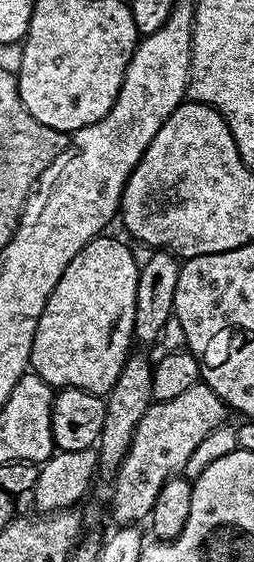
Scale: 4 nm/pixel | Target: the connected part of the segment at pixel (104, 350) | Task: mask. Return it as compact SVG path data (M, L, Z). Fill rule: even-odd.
M102 235L96 237L94 241L88 241L83 247L83 251L79 251L79 255L75 255L75 259L71 259L71 263L67 263L67 271L63 271L63 275L59 279L59 283L55 283L55 291L47 299L47 303L43 307L43 315L37 324L35 331L35 339L31 347L31 355L29 356L29 364L32 372L40 375L48 385L54 387L68 387L71 389L82 389L88 393L98 395L108 395L113 384L119 379L121 369L125 365L125 358L130 356L131 342L133 341L133 320L135 319L135 291L137 290L137 271L139 268L138 258L133 258L133 253L121 241L116 241L110 235Z

